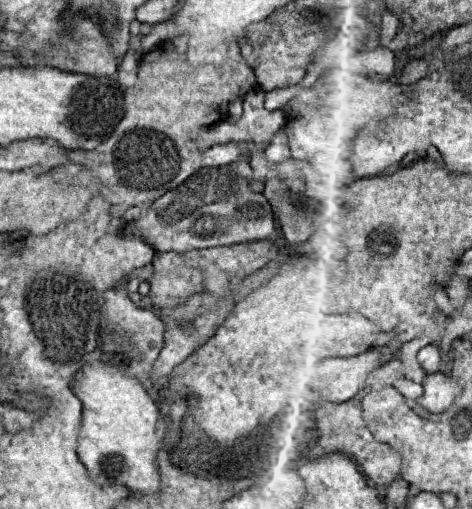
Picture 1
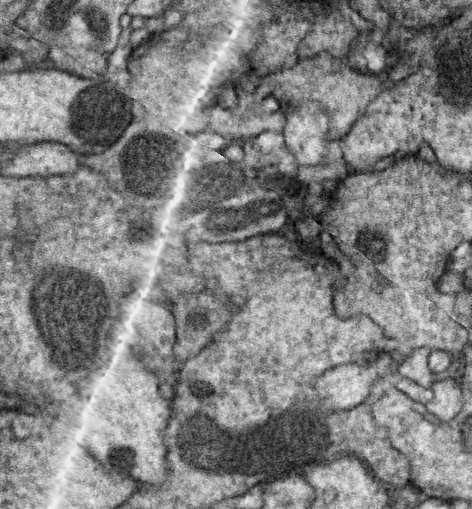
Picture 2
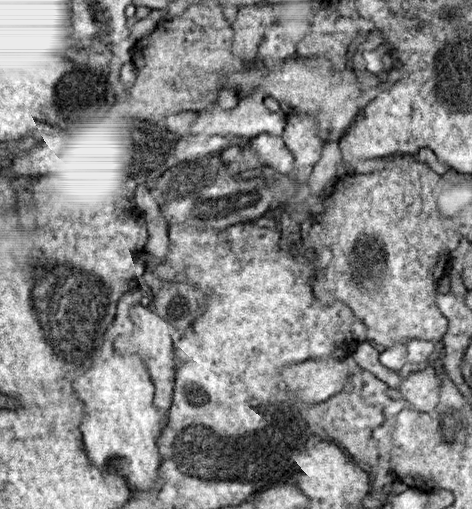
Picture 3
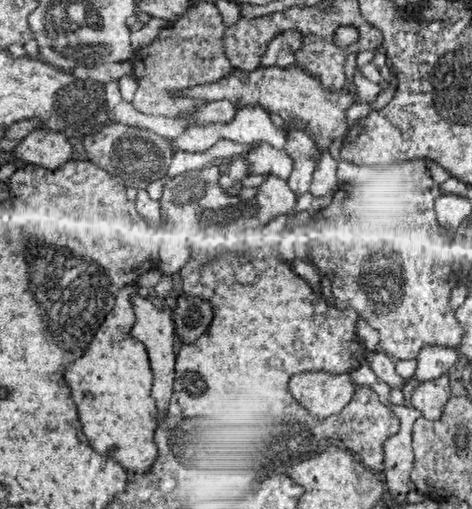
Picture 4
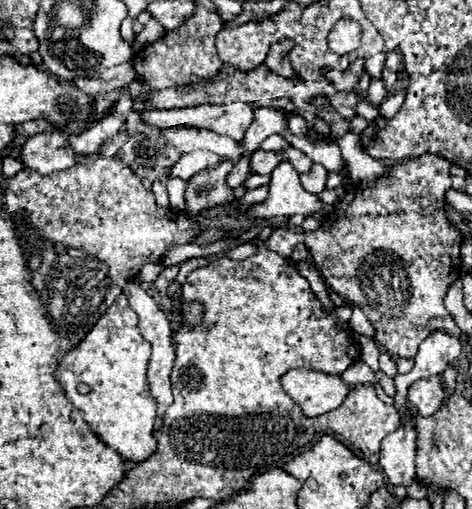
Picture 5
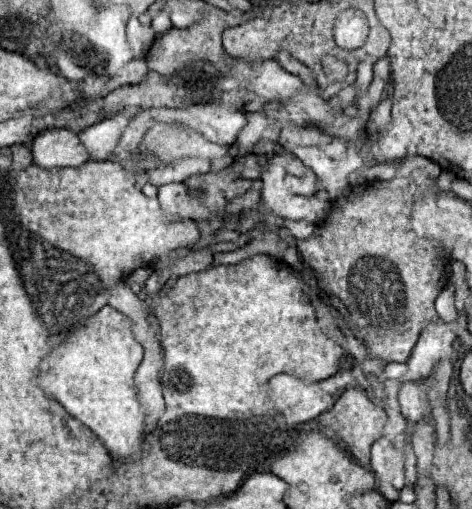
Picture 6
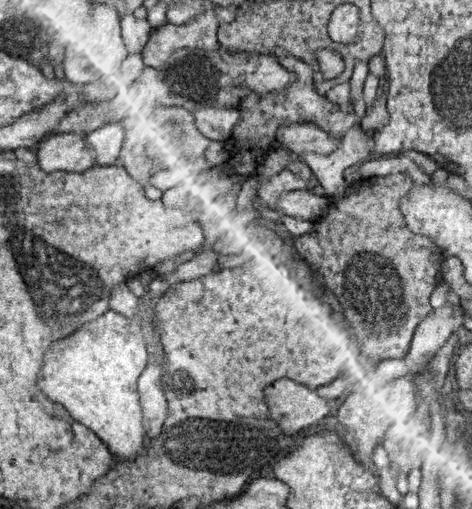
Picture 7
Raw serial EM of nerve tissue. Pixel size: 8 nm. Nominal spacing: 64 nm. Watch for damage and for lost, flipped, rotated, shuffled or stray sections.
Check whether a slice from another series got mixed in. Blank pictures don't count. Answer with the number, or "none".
none

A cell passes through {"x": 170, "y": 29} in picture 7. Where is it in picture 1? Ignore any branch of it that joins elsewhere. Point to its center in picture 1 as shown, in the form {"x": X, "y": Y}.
{"x": 152, "y": 150}

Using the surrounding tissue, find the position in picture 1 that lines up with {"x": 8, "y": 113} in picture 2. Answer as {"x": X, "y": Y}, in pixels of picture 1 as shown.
{"x": 0, "y": 108}

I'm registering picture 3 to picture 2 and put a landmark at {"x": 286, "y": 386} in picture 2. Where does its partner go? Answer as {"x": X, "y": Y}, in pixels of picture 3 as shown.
{"x": 266, "y": 376}

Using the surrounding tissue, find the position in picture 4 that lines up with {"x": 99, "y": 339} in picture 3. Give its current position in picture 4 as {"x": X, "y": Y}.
{"x": 98, "y": 330}

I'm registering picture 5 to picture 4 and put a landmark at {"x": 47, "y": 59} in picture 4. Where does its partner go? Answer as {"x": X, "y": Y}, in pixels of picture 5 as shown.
{"x": 45, "y": 63}

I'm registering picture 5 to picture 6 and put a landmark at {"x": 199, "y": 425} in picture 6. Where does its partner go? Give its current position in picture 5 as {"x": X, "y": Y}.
{"x": 208, "y": 421}

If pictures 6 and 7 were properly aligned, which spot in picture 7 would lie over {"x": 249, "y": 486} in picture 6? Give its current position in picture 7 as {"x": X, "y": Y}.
{"x": 253, "y": 490}

